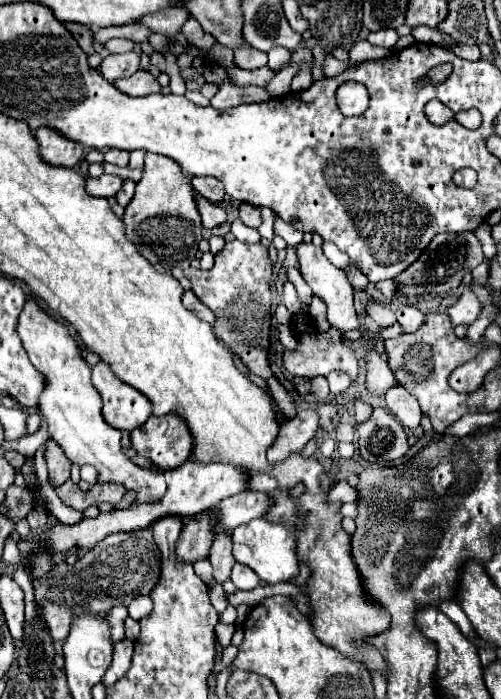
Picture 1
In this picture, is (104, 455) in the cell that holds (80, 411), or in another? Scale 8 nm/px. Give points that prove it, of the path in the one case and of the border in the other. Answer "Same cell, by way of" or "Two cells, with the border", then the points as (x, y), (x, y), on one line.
Same cell, by way of (92, 433)

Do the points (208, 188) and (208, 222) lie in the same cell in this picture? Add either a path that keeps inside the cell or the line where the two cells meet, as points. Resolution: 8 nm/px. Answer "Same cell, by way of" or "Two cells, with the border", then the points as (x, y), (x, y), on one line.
Two cells, with the border (196, 193), (200, 194), (201, 196), (203, 196), (203, 198), (206, 198), (207, 200), (209, 200), (209, 202), (212, 202), (213, 204), (220, 204)

